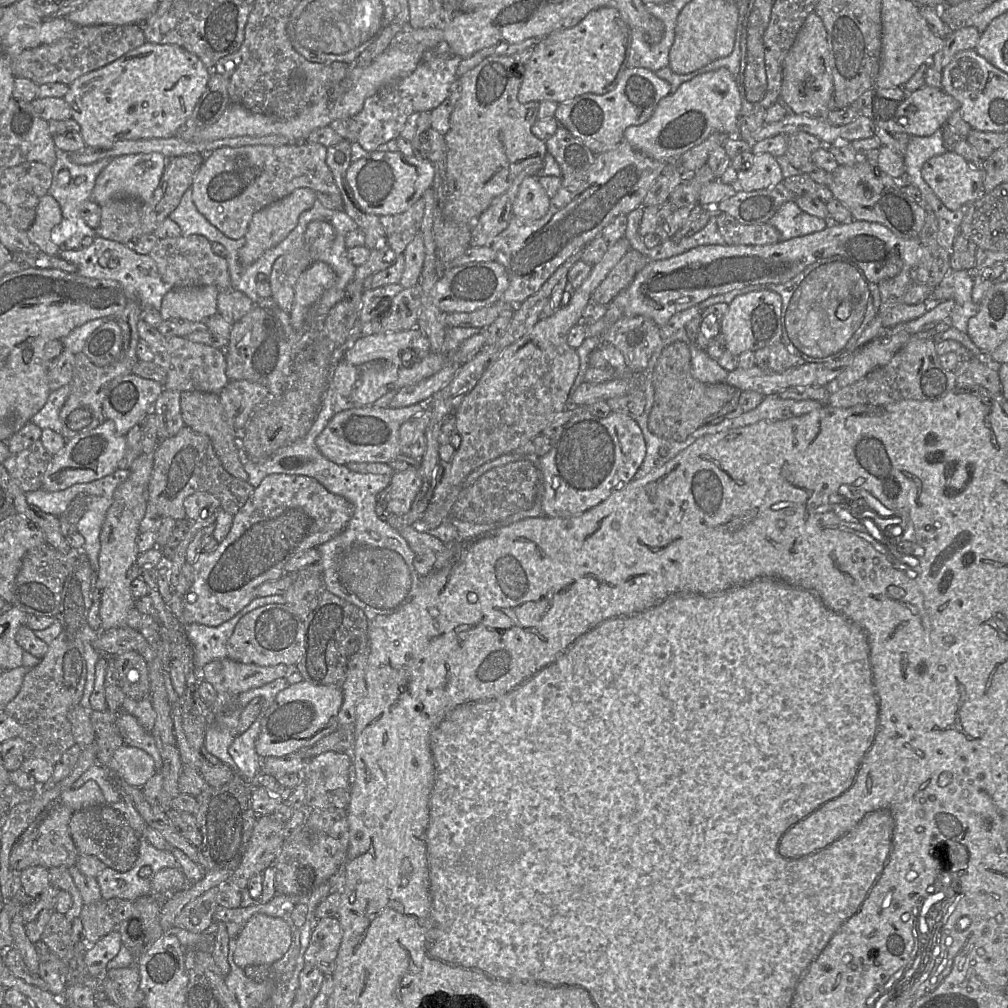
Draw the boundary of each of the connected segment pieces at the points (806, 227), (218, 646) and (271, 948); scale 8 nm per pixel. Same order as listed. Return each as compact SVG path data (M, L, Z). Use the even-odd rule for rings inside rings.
M788 201L781 206L768 224L778 230L781 241L788 241L795 237L820 232L830 222L807 214L794 201Z
M270 595L254 598L233 618L219 626L203 624L185 625L187 639L193 649L194 664L201 676L201 669L209 662L227 657L227 641L231 637L237 623L247 613L268 604L285 604L283 595Z
M255 914L237 936L234 962L243 969L251 965L272 965L285 955L291 942L290 926L282 918Z

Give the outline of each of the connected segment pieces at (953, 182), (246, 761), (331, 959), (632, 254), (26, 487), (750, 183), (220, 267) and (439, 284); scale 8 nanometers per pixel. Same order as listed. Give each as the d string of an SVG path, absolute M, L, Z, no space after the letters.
M946 151L926 161L921 174L934 194L951 211L965 208L984 192L985 170L972 167L961 155Z
M264 714L258 715L257 719L251 724L251 726L242 734L239 734L235 737L232 744L230 745L228 751L230 756L232 757L236 766L241 770L242 776L248 780L253 781L261 771L261 757L256 752L256 740L259 736L261 729L261 720Z
M337 917L319 919L304 954L305 964L317 967L324 975L332 974L342 942L342 928Z
M630 249L594 291L591 302L608 305L649 262L645 254Z
M39 439L21 452L10 454L2 464L24 492L32 492L41 489L44 473L52 458L53 455Z
M769 153L754 155L752 163L747 161L745 169L737 172L738 191L752 192L772 188L784 177L776 158Z
M203 235L159 239L149 256L155 261L161 279L172 287L213 285L219 291L233 289L227 260L213 252L212 243Z
M497 261L471 262L446 268L440 274L433 289L433 301L443 313L472 312L499 301L508 286L506 270Z

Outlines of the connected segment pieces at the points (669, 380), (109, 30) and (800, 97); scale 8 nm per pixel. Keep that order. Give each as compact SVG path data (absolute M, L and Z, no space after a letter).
M677 341L661 353L653 371L654 403L648 426L658 437L685 441L695 430L706 425L708 418L730 402L737 391L726 383L704 384L691 373L691 351L688 344Z
M141 24L76 26L65 37L54 43L25 49L15 56L11 61L12 72L15 78L29 79L38 86L49 83L63 83L69 86L80 76L112 63L145 42Z
M811 12L788 51L782 70L780 98L788 112L810 117L825 117L832 108L833 77L829 65L827 31L821 18Z

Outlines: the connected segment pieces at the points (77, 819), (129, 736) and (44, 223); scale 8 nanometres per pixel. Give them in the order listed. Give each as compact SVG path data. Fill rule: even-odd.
M98 805L74 811L69 831L79 855L92 855L118 872L132 869L139 856L140 835L125 816L109 805Z
M124 711L118 712L115 725L119 729L124 744L147 752L154 759L156 771L162 770L162 758L152 733L147 732L134 716Z
M49 194L43 196L38 204L34 222L27 231L30 242L41 251L57 256L61 253L58 244L51 240L51 233L55 226L62 221L62 211L58 201Z

